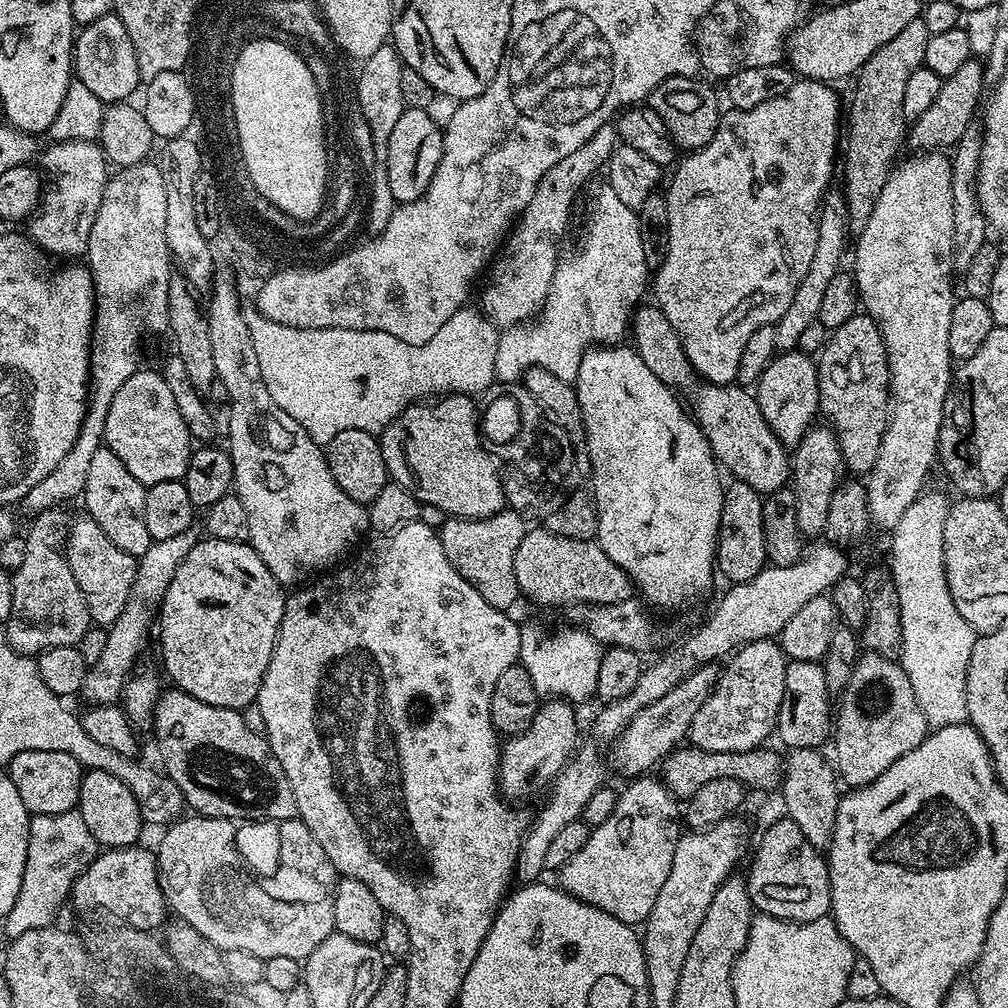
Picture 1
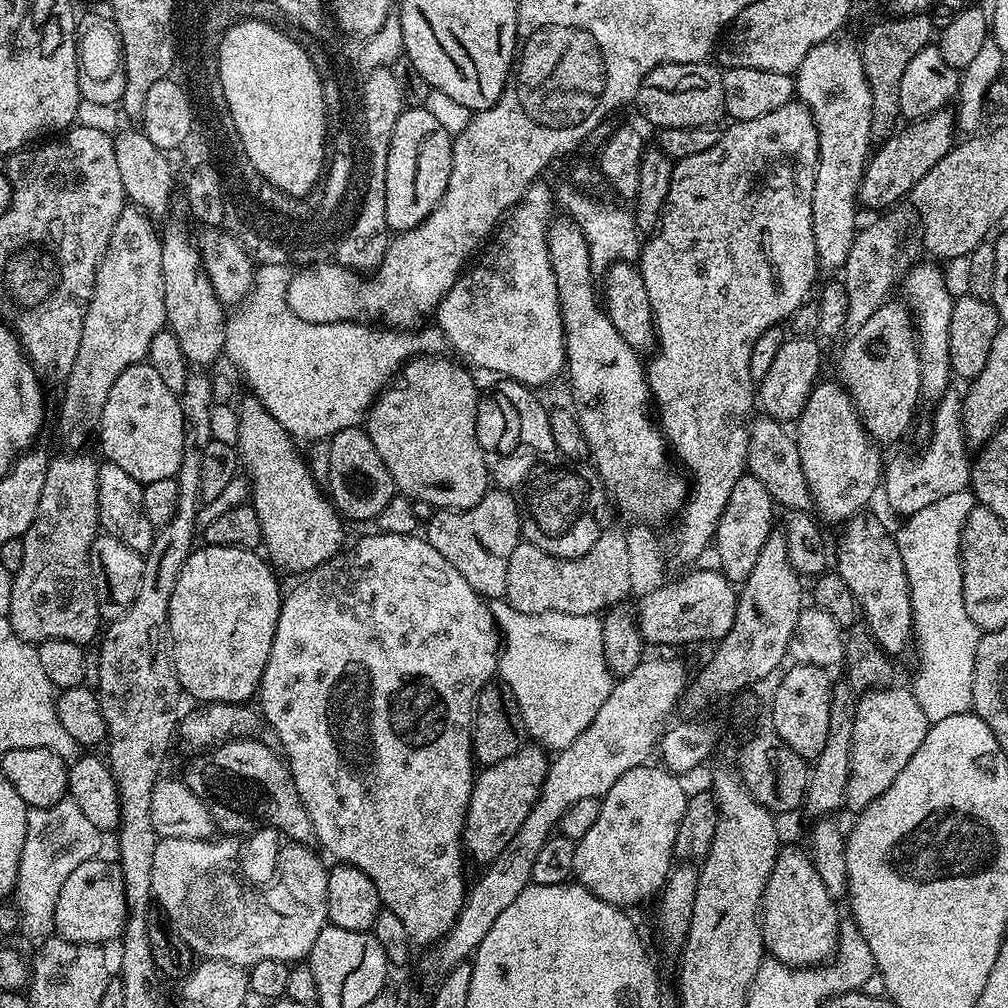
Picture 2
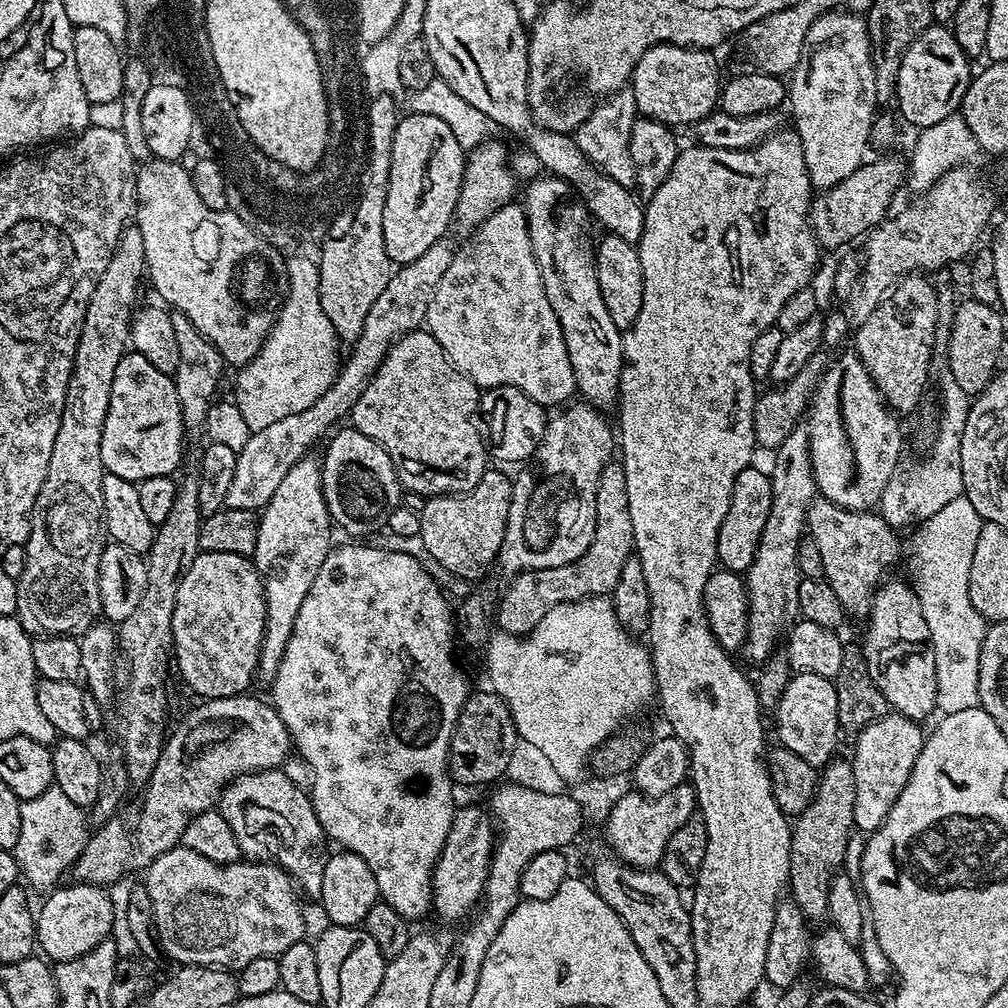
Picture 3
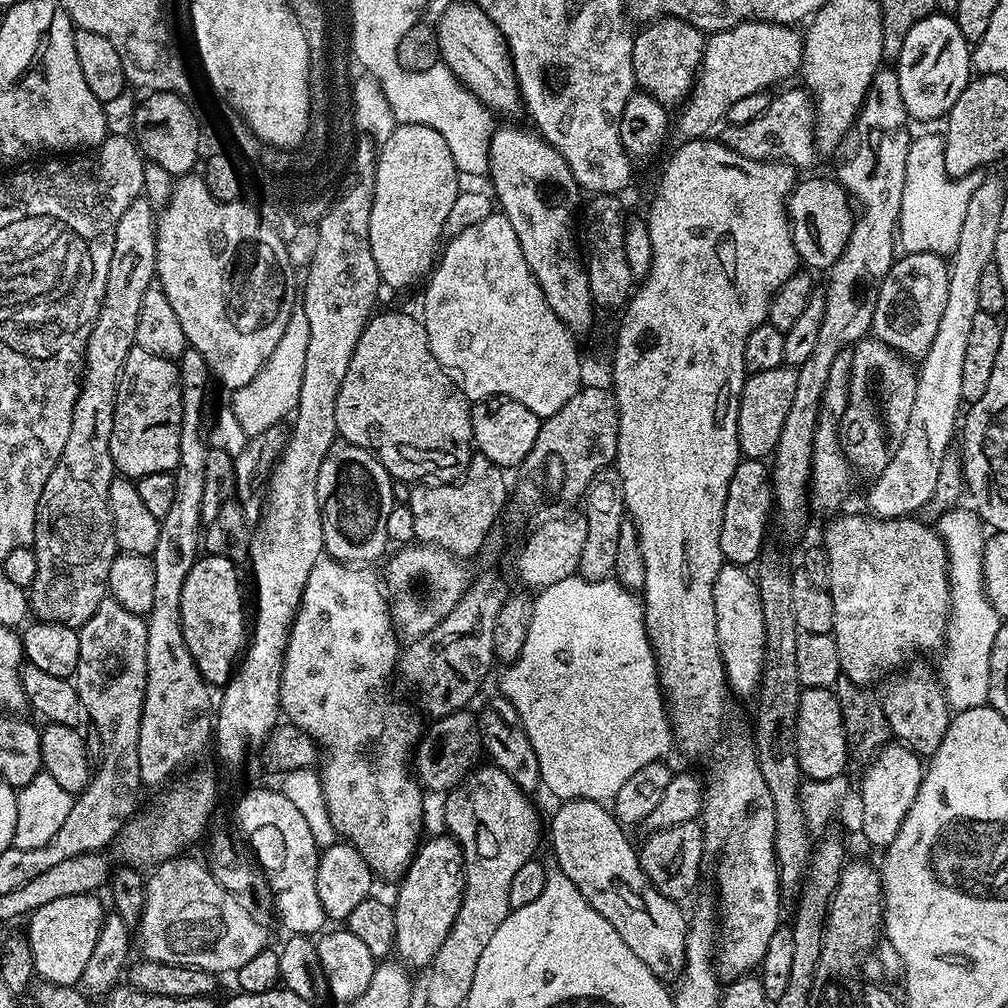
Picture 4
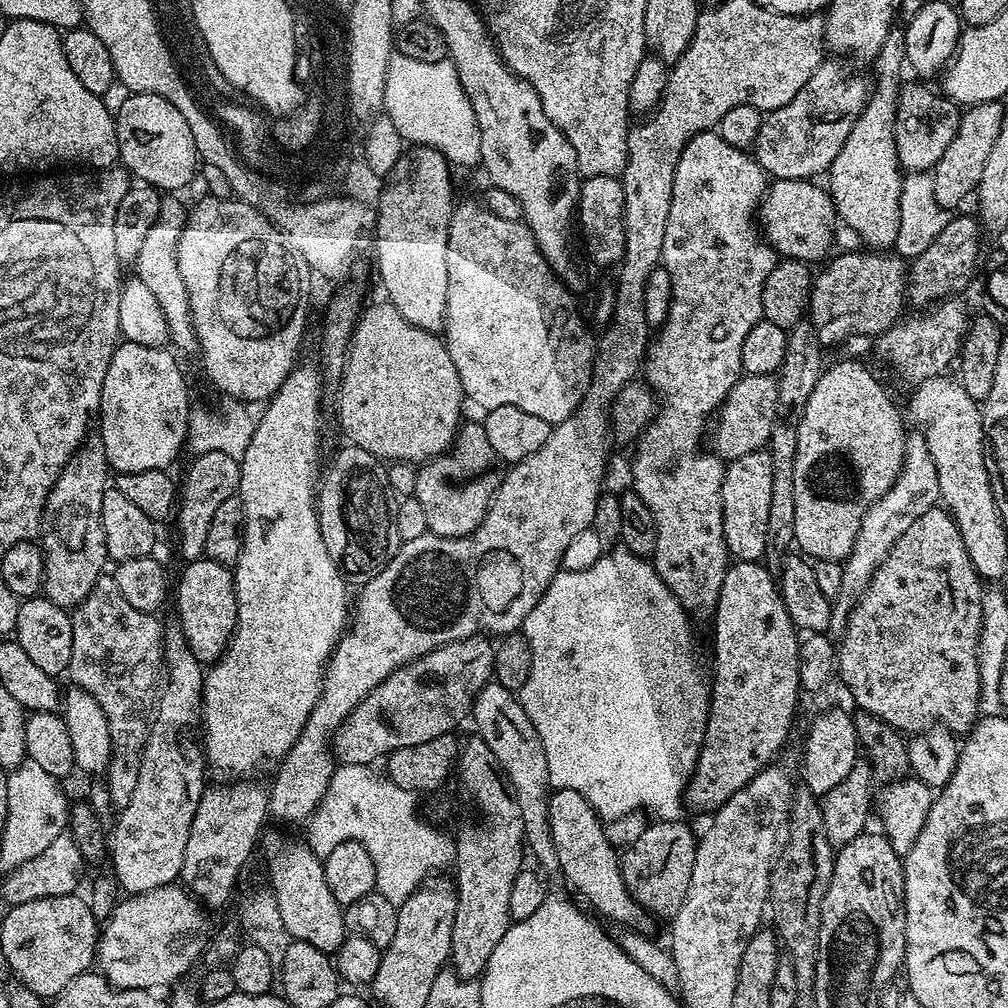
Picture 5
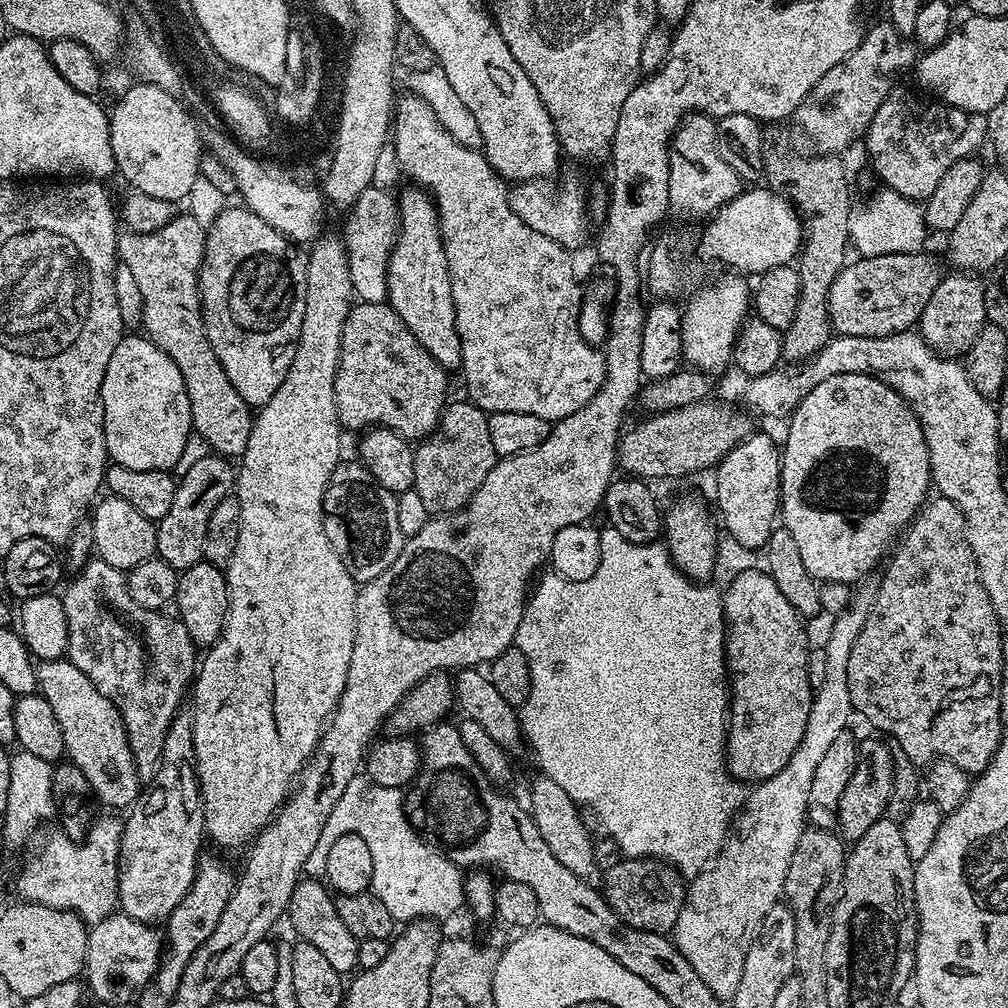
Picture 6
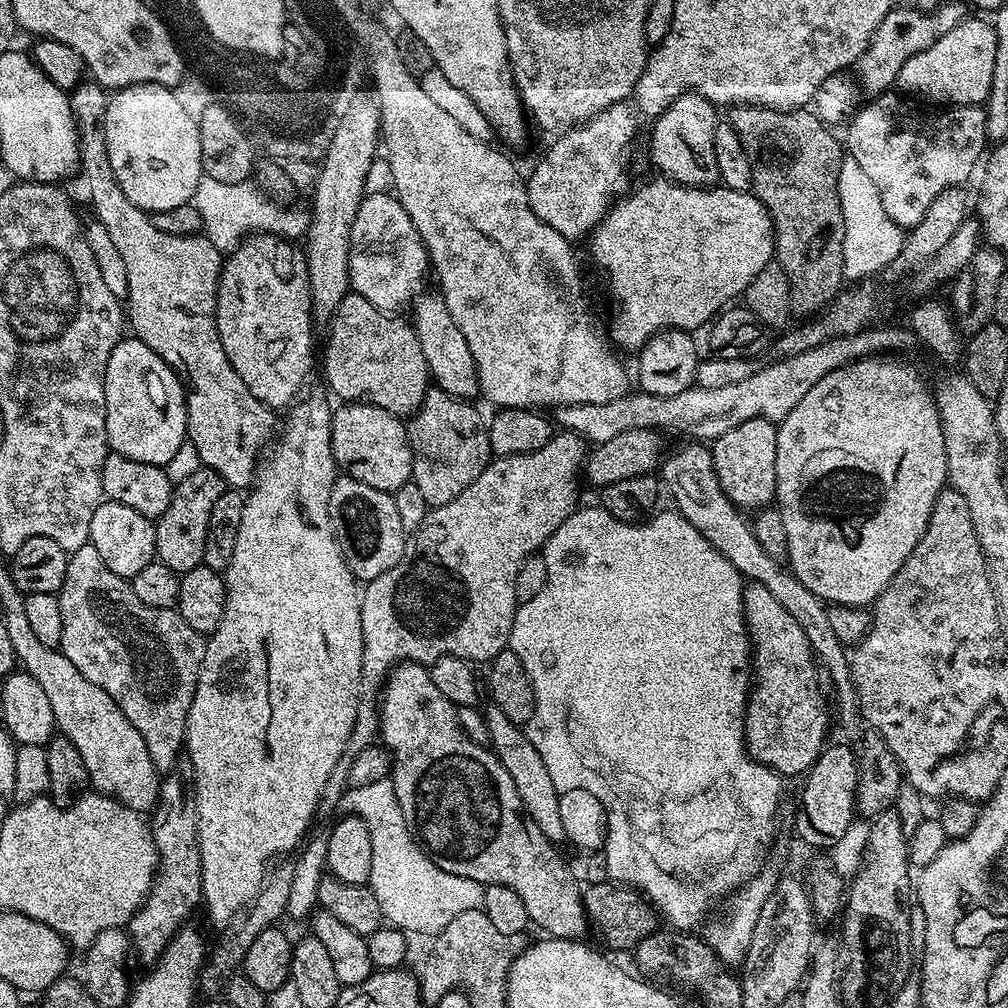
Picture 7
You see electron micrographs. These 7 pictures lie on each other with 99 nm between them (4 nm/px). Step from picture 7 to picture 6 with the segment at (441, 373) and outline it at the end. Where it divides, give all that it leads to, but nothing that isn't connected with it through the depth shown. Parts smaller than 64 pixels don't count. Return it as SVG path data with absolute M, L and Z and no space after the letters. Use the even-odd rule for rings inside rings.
M419 186L411 187L398 196L400 231L388 263L387 303L438 366L456 370L462 362L462 342L456 333L452 279L440 237L440 218L431 195Z

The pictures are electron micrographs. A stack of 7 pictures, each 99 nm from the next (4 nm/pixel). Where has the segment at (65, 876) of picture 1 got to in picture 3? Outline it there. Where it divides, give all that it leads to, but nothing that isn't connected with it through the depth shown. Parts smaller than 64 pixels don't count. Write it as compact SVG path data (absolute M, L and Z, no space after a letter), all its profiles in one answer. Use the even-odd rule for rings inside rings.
M55 786L38 794L38 798L23 801L20 806L18 842L14 849L20 876L28 879L36 888L55 889L88 844L90 827L84 821L84 816L85 809L66 798L64 791Z

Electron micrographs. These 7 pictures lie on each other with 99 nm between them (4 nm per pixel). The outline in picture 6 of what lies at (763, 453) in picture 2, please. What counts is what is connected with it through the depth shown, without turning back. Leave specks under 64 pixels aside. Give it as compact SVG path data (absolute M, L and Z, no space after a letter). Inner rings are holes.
M939 494L925 499L922 507L912 517L903 533L904 541L896 553L891 553L892 561L884 572L884 577L879 577L876 597L873 599L872 609L869 610L865 625L854 642L849 658L849 682L850 702L857 713L860 712L877 728L885 737L893 736L896 739L895 747L905 752L909 760L917 766L927 766L933 760L947 758L950 762L958 765L963 772L979 774L992 760L997 746L1000 744L1002 735L1002 721L1000 719L1000 698L997 693L1000 691L1000 679L1002 678L1002 629L998 618L994 614L994 606L990 606L990 598L980 581L978 566L974 554L970 550L968 531L964 525L962 510L950 498Z

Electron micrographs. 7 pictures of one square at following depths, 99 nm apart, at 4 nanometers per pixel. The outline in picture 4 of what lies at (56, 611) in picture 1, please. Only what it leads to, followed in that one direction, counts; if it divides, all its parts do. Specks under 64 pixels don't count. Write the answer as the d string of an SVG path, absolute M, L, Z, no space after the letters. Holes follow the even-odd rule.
M141 198L130 202L130 206L122 210L122 218L118 218L118 226L114 230L114 254L110 254L106 290L100 300L98 318L86 342L84 370L80 381L80 393L72 411L70 435L66 438L66 446L62 446L62 454L54 470L50 470L50 478L46 478L46 486L36 507L34 551L38 570L34 574L32 587L27 589L28 607L36 620L65 624L79 629L106 598L110 566L113 558L118 555L116 539L112 536L112 522L108 515L108 491L110 482L114 479L110 434L116 405L116 384L120 380L120 371L126 362L126 354L130 354L134 346L142 294L146 294L148 287L156 280L157 219L157 209L152 209L152 204L147 198Z

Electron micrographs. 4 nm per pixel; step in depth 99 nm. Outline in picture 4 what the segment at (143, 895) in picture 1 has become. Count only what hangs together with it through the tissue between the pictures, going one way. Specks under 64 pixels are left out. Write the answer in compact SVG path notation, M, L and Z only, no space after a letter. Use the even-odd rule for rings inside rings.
M83 892L70 898L57 898L55 902L46 902L46 906L27 917L26 941L33 956L35 975L41 981L69 986L81 983L86 962L90 962L90 954L94 954L94 946L106 915L106 908L100 905L98 897Z

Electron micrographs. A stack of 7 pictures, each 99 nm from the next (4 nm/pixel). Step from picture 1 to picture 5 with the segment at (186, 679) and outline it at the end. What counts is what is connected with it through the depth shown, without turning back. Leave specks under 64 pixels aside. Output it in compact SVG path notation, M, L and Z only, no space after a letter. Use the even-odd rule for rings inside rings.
M207 558L185 563L180 581L174 584L178 623L188 648L201 665L208 666L220 659L236 632L236 581L229 565Z

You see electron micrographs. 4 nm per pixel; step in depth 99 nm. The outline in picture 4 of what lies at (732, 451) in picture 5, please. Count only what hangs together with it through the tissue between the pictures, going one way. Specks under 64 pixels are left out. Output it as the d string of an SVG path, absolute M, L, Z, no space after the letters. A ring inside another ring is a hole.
M780 365L771 370L751 373L744 381L740 395L738 434L741 453L747 459L767 459L775 451L786 417L793 405L798 370L793 365Z

